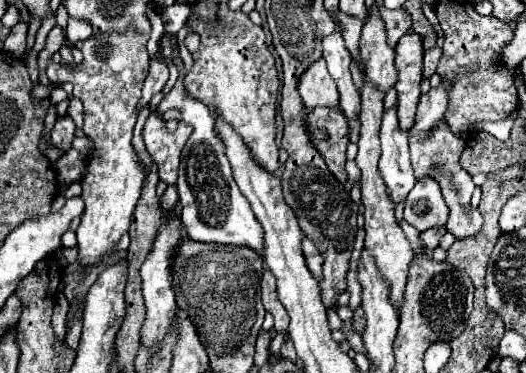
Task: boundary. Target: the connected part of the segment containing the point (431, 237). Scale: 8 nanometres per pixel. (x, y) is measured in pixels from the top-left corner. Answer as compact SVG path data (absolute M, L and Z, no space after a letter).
M440 226L440 228L430 228L430 230L426 230L426 232L420 232L420 240L422 240L422 244L424 244L428 250L432 250L432 248L438 246L438 242L440 242L440 238L442 238L444 232L446 232L444 226Z

